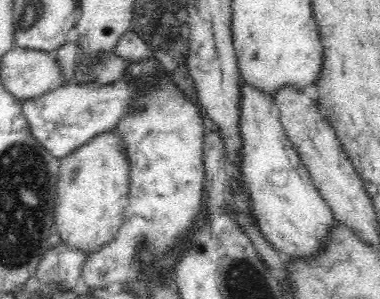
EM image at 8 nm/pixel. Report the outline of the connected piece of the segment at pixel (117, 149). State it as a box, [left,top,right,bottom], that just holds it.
[55,128,130,255]

